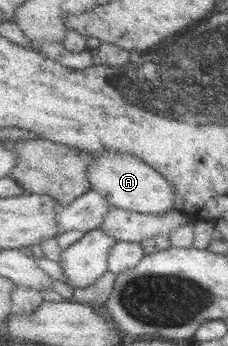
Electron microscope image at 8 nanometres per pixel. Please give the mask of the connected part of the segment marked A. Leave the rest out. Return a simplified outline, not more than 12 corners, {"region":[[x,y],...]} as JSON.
{"region":[[93,157],[91,189],[146,214],[176,209],[172,182],[139,157]]}

